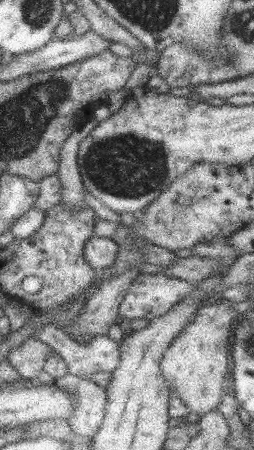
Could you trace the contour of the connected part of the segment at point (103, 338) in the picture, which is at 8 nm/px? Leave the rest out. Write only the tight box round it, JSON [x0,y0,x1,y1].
[36,322,121,379]

